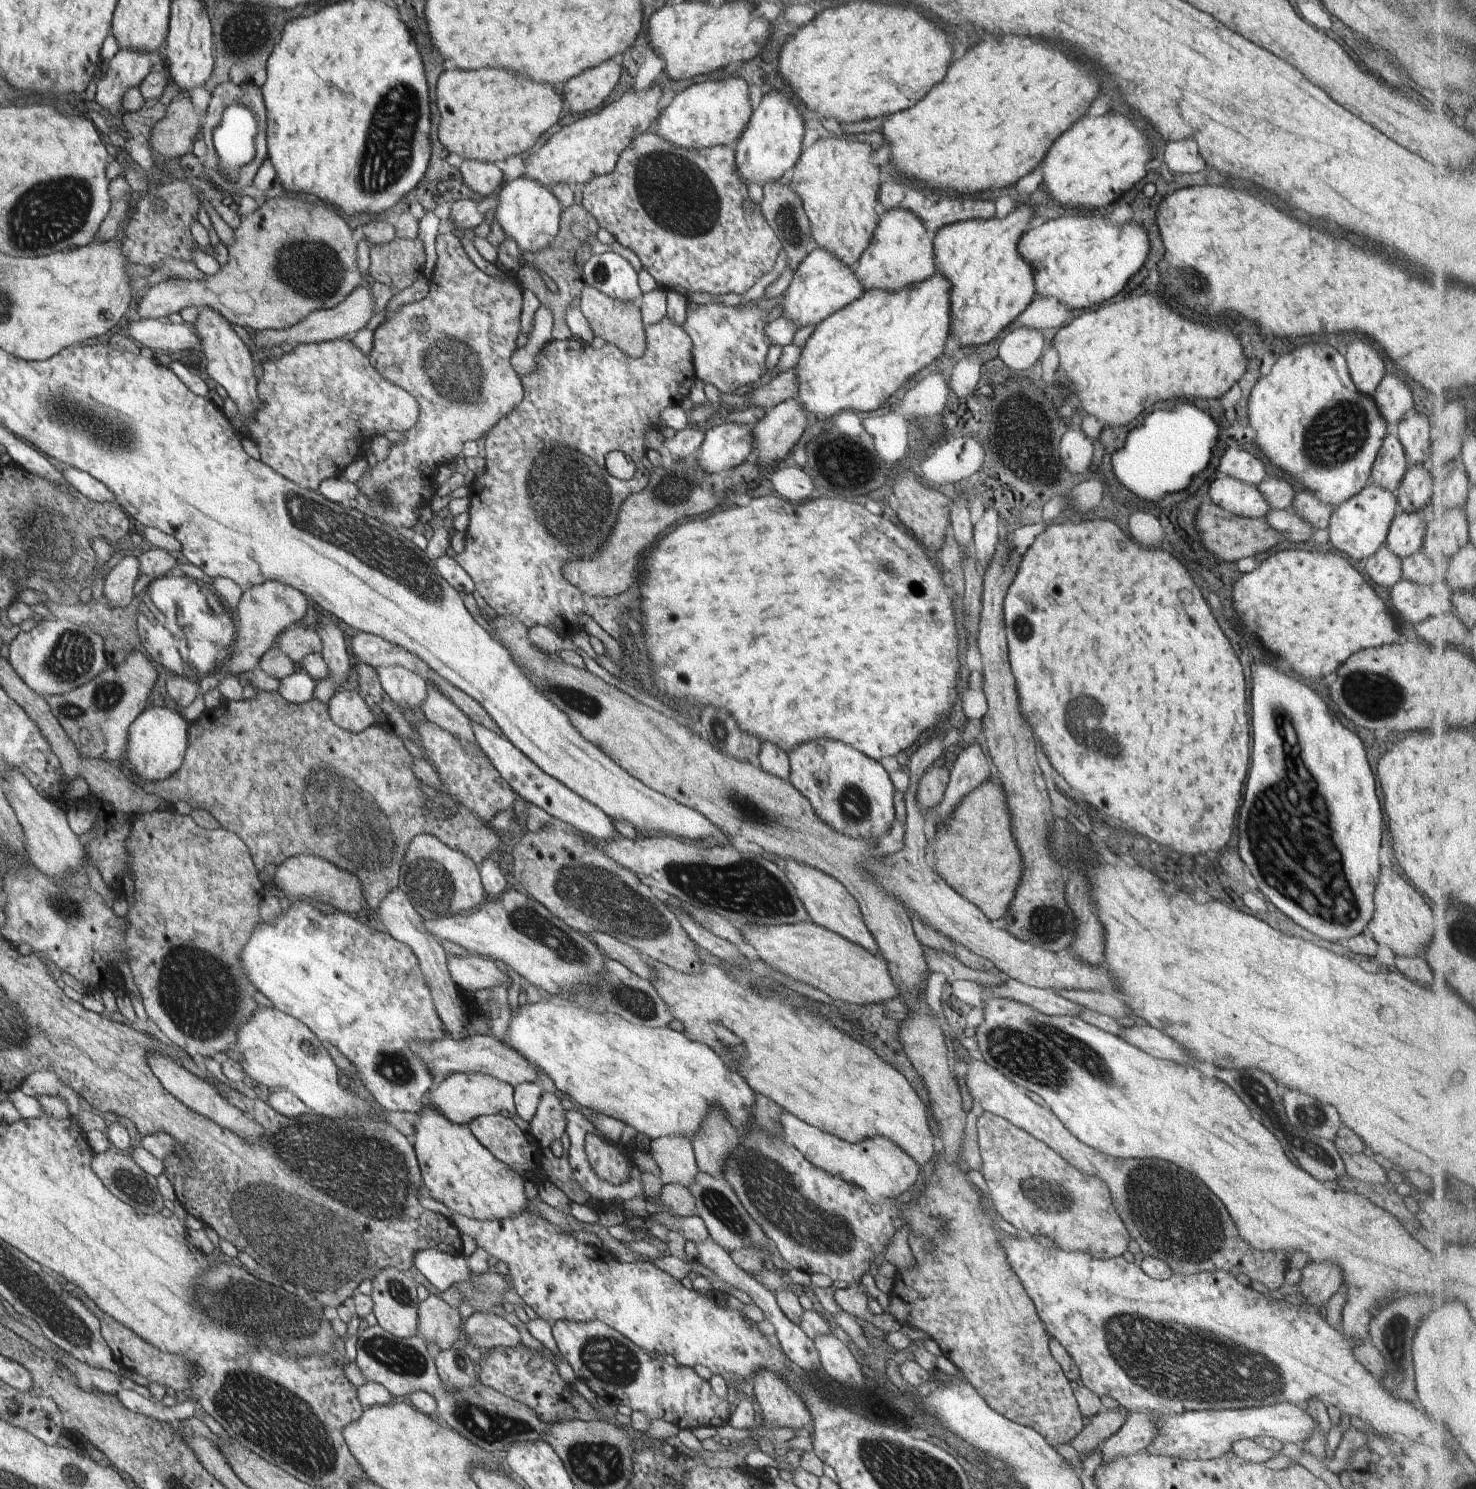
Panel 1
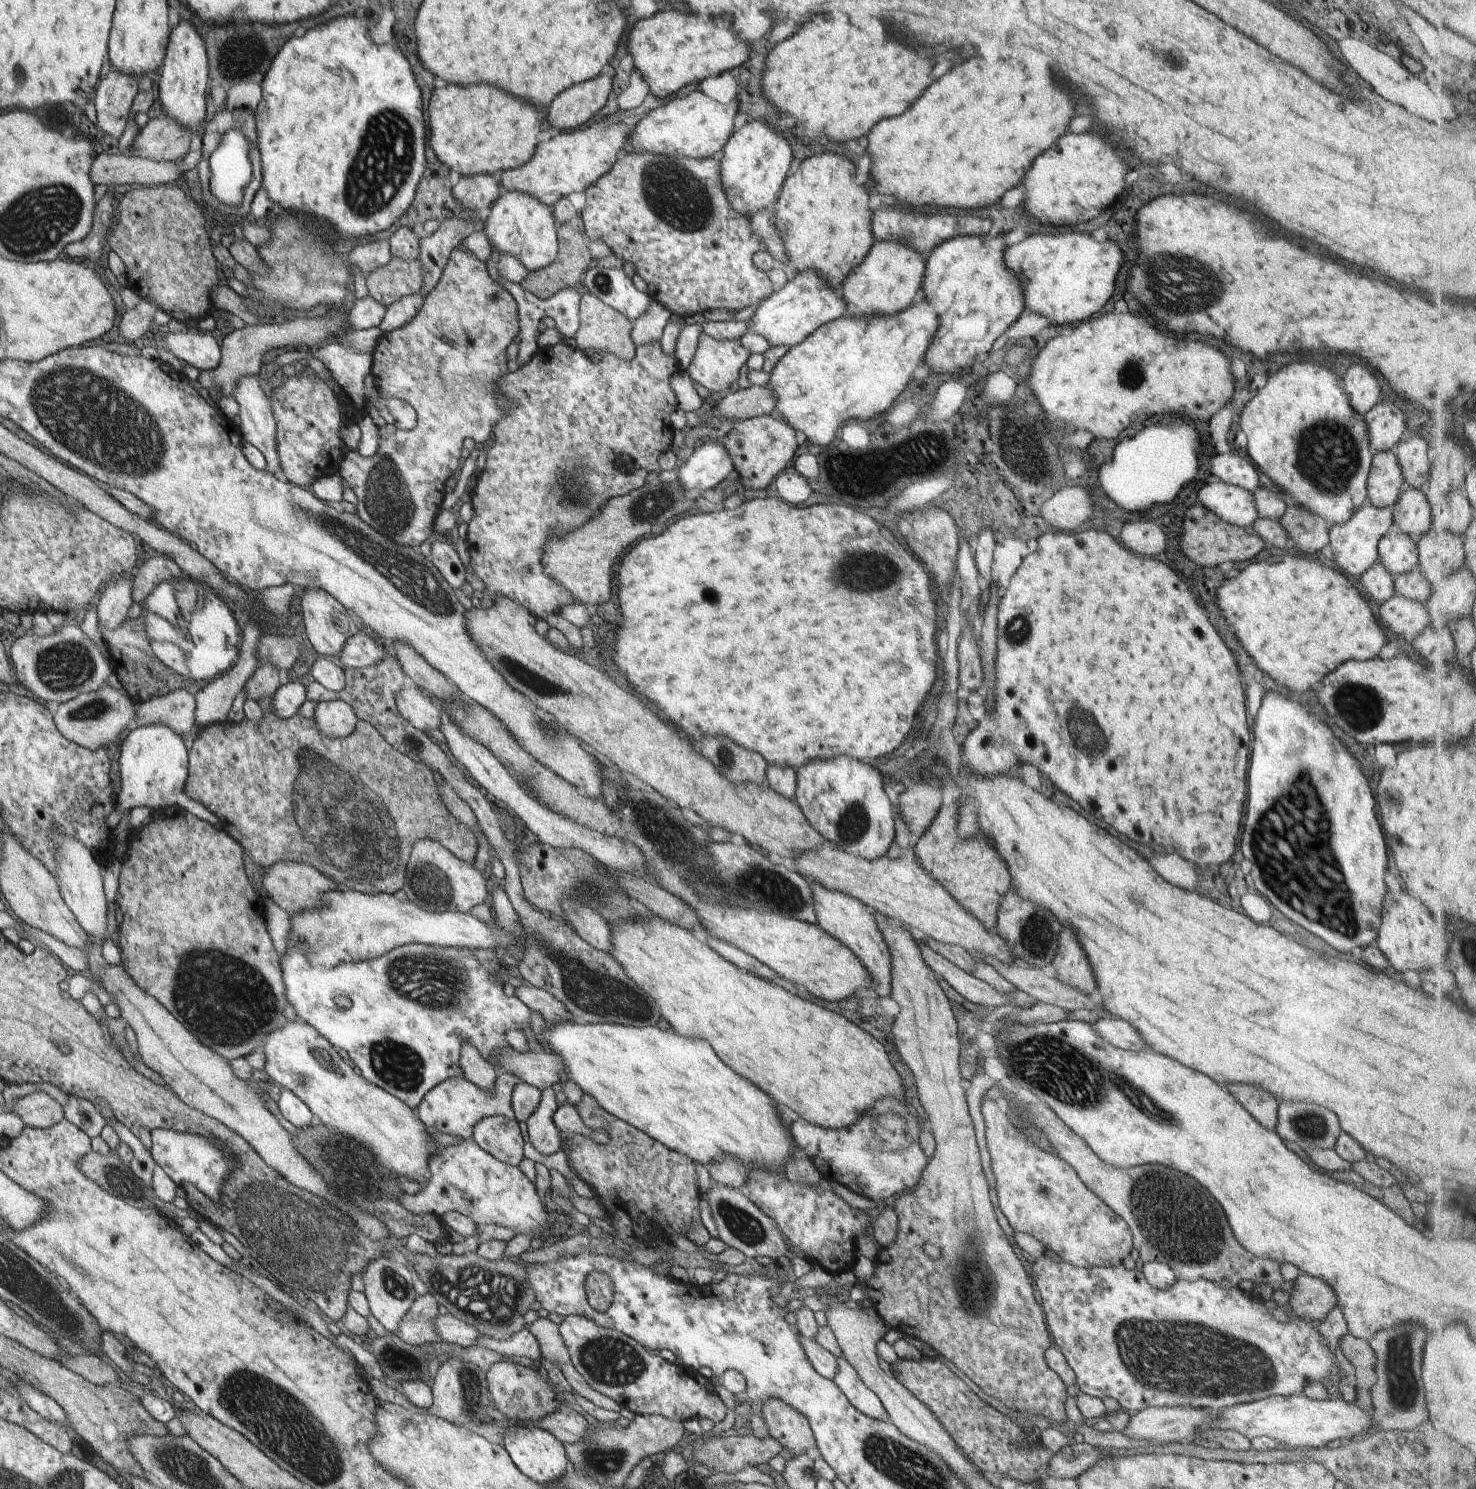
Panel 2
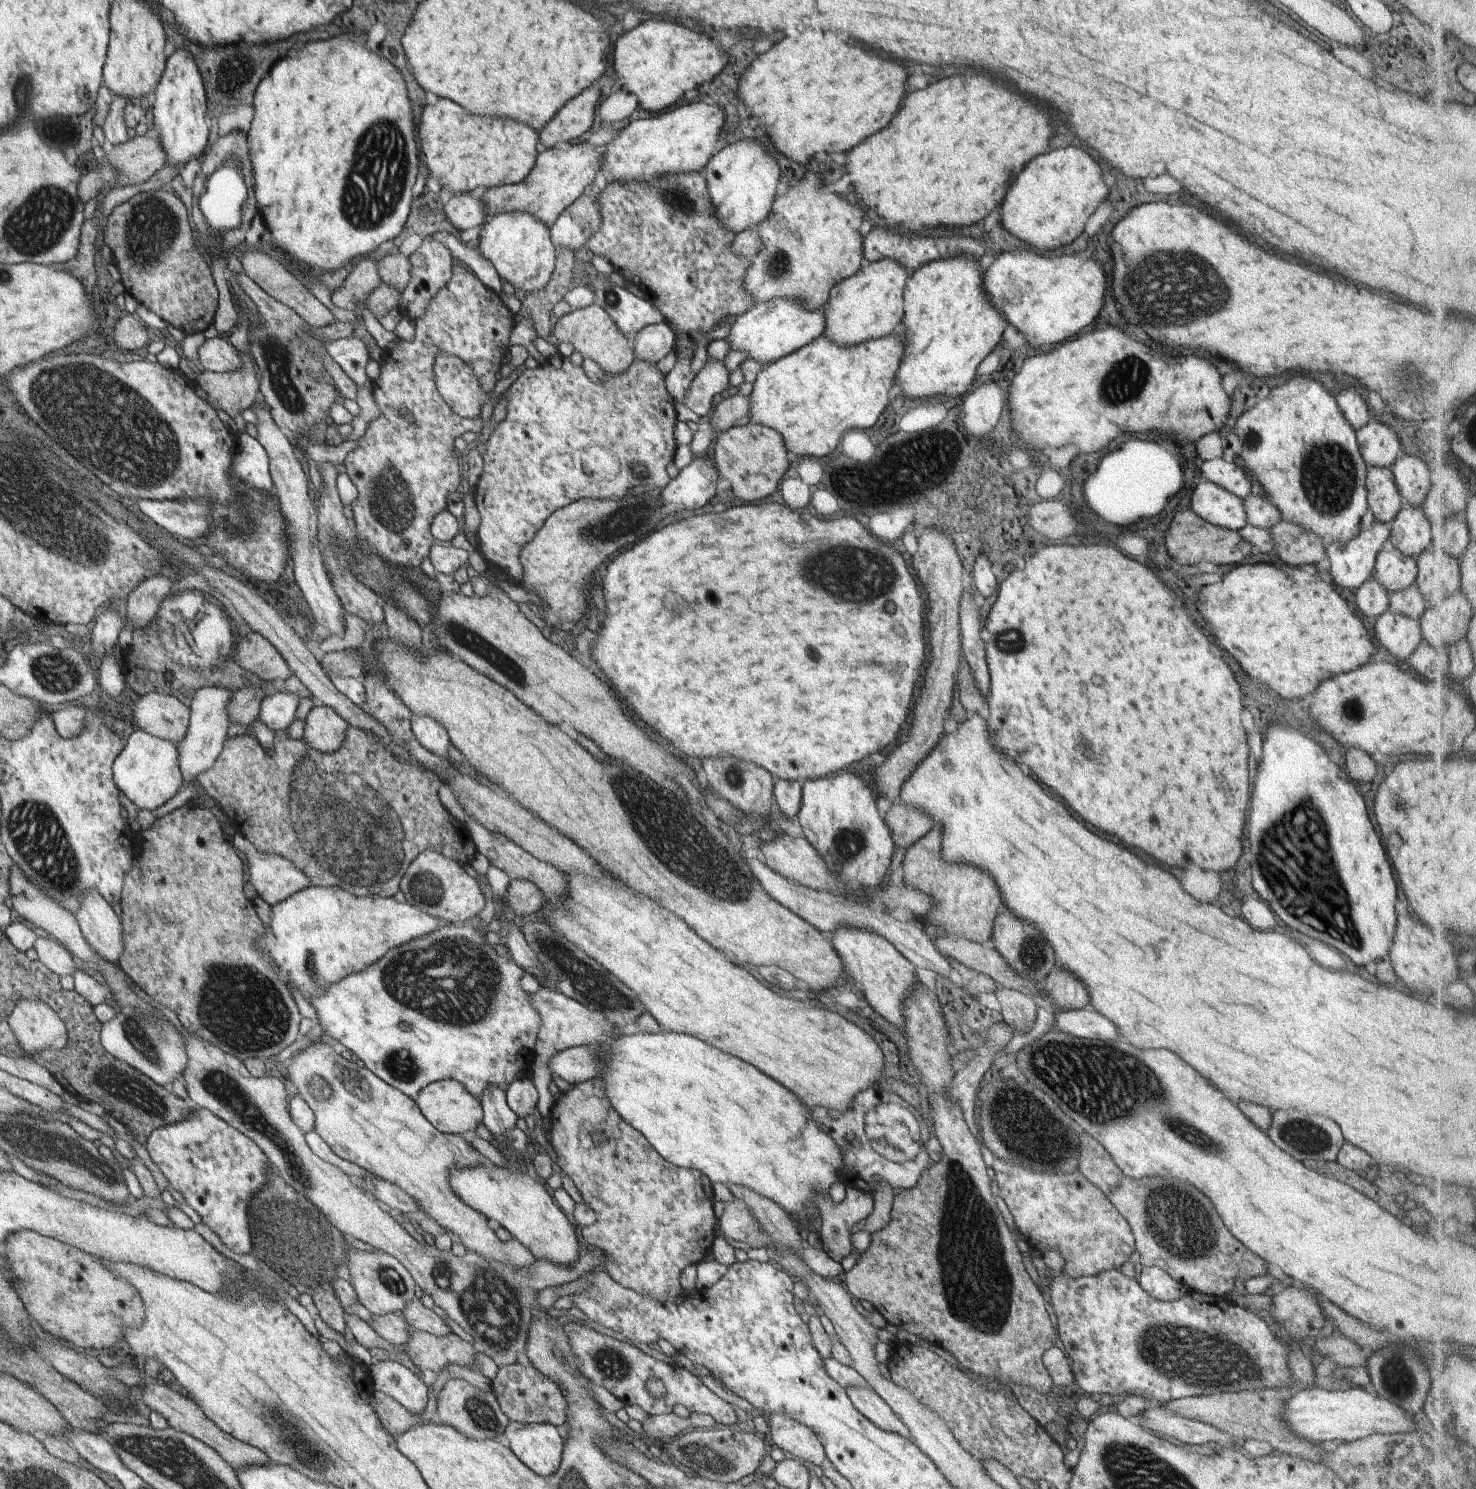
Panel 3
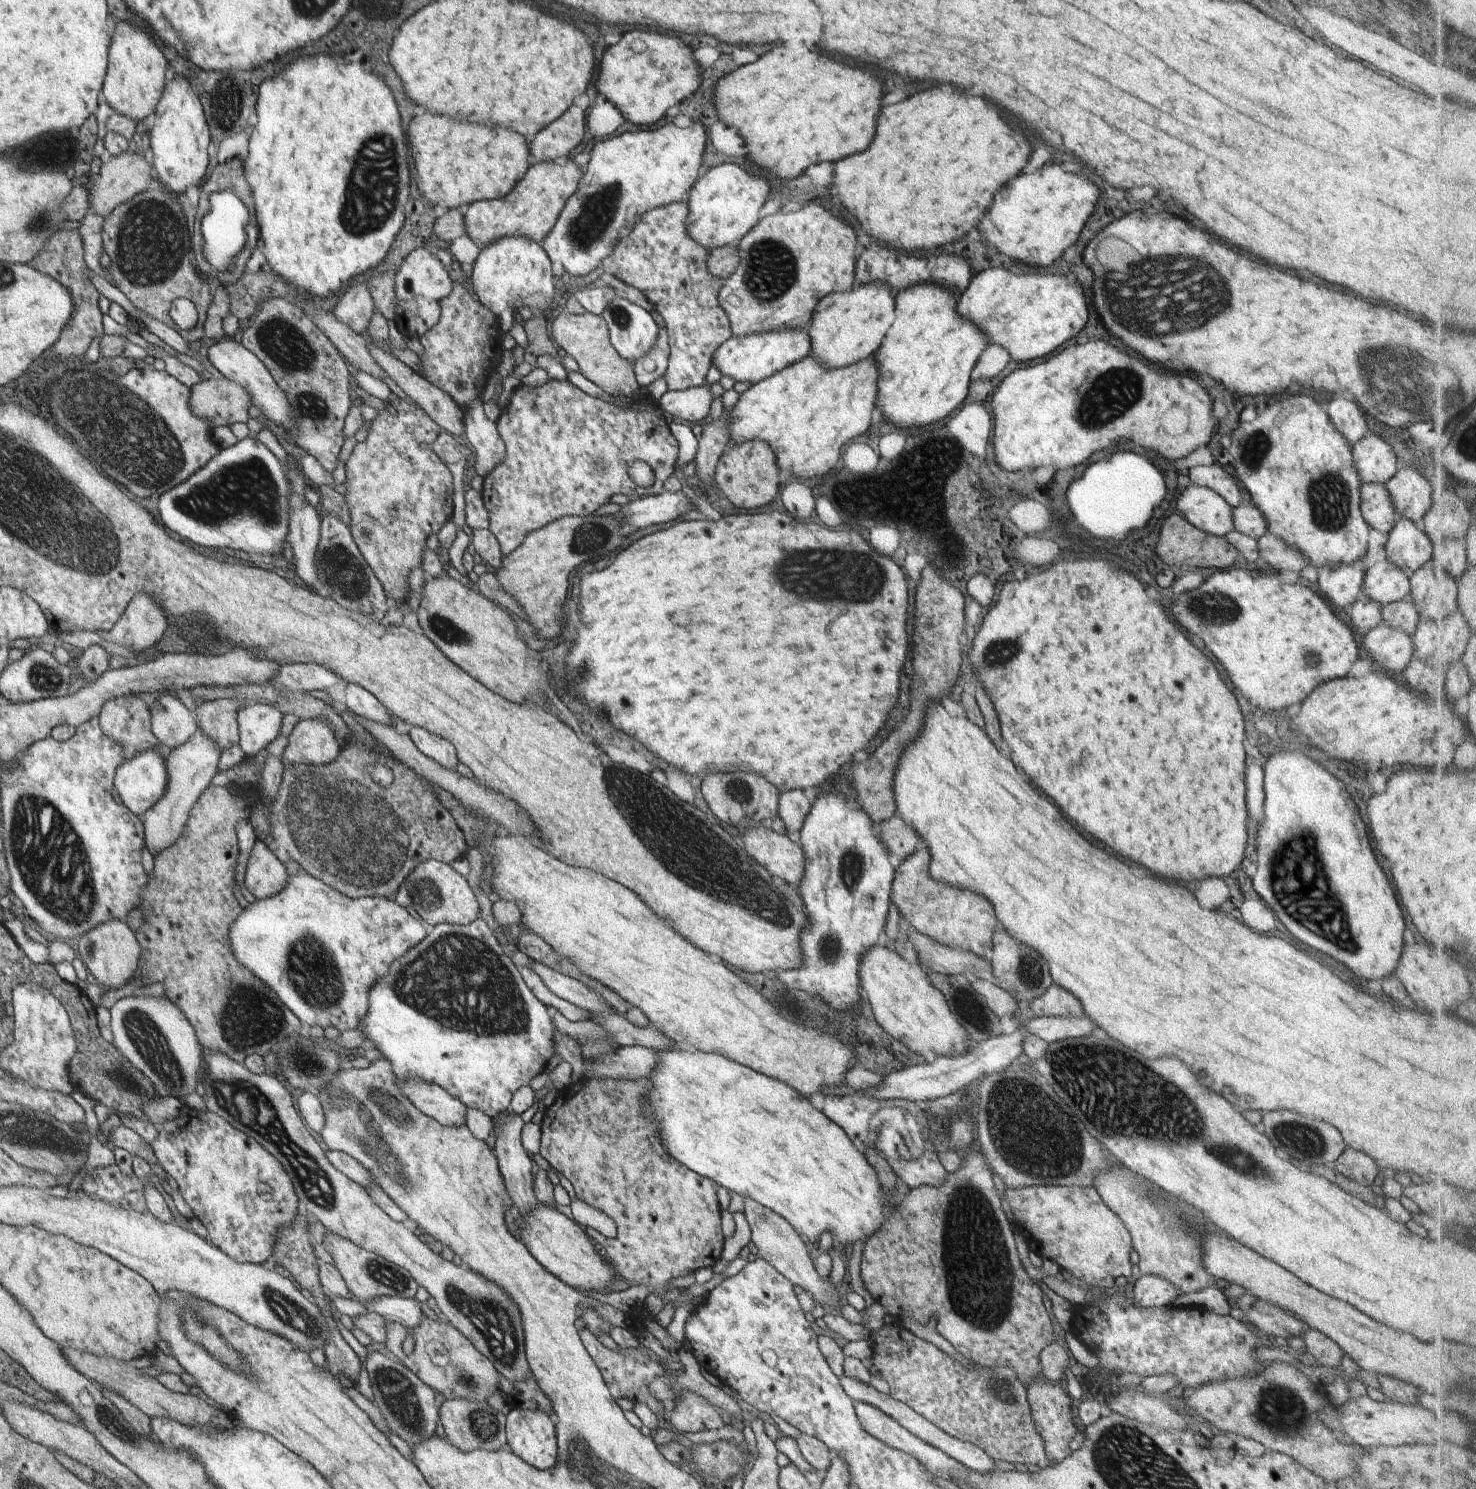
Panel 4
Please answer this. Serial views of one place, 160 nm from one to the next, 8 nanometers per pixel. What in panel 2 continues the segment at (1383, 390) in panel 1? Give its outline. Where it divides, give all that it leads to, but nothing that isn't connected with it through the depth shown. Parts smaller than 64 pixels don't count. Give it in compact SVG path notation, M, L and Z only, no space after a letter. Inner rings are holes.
M1381 400L1363 416L1372 453L1394 449L1404 438L1408 428L1405 413L1392 404Z

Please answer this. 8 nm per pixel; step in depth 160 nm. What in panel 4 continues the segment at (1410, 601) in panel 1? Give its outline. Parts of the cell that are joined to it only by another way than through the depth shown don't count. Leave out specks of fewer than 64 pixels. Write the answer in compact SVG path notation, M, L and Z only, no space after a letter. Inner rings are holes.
M1382 623L1363 637L1362 646L1368 652L1366 659L1371 661L1376 668L1384 670L1384 672L1394 672L1394 674L1402 672L1413 658L1412 636L1407 635L1404 631Z

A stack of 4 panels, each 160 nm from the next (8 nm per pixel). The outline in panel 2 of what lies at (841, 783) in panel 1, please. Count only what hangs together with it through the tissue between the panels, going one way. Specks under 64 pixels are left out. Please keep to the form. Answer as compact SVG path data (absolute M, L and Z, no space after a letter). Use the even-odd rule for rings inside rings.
M840 755L834 759L816 759L798 767L794 801L800 807L810 826L819 832L831 846L846 851L855 857L876 860L884 857L890 844L895 841L894 806L891 804L882 783L883 776L877 768L865 761Z

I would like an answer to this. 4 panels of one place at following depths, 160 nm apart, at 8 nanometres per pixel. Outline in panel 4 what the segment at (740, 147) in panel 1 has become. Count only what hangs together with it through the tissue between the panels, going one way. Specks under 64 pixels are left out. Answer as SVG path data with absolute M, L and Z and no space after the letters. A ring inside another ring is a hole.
M735 163L710 168L685 197L689 210L685 218L687 233L708 251L726 245L734 247L760 220L760 208L771 194L766 180L747 174Z

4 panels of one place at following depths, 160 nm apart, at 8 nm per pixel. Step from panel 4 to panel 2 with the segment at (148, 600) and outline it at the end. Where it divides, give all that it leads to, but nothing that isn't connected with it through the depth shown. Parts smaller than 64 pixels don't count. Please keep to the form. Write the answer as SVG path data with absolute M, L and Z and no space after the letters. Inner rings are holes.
M164 555L154 556L143 564L133 576L133 602L144 607L144 600L162 581L182 582L183 570L174 562L174 559Z

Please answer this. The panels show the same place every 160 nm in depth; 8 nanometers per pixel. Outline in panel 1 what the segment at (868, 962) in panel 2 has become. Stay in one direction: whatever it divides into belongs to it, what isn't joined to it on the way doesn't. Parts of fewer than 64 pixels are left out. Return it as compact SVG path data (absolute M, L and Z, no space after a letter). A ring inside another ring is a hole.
M787 859L785 863L786 868L784 872L786 876L795 886L797 895L803 902L806 912L810 915L810 918L813 918L813 921L817 925L827 928L843 936L846 940L860 945L868 952L875 955L880 954L877 942L859 909L859 904L841 882L806 863L799 863L794 859Z

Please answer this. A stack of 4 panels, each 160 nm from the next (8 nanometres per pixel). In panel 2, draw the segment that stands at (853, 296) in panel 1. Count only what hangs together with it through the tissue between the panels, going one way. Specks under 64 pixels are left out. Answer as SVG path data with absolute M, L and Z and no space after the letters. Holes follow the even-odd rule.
M813 270L801 271L792 281L788 281L781 288L775 288L773 293L754 309L752 317L747 321L747 330L766 338L770 346L792 348L822 325L844 316L846 309L840 290L829 287Z

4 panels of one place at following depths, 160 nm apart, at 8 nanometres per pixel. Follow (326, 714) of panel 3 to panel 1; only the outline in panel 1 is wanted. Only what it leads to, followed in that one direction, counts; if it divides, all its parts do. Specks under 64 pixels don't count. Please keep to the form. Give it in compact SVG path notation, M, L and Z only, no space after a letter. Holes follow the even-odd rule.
M340 691L327 702L327 711L331 719L344 730L359 733L376 724L366 700L360 693Z

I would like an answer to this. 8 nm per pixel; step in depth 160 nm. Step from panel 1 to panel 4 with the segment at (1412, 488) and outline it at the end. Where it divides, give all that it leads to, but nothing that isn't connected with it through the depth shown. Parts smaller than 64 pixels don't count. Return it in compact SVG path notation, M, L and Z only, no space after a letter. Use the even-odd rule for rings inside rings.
M1398 518L1385 543L1386 560L1410 576L1431 560L1435 547L1420 525Z

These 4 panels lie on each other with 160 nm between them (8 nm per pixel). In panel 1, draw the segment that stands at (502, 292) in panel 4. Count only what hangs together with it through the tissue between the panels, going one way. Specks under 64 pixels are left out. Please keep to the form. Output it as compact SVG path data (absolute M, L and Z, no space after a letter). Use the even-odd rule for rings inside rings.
M524 175L510 181L502 187L498 206L495 208L495 219L502 226L506 237L510 237L518 248L525 253L546 252L554 242L560 222L560 203L546 187L536 178Z

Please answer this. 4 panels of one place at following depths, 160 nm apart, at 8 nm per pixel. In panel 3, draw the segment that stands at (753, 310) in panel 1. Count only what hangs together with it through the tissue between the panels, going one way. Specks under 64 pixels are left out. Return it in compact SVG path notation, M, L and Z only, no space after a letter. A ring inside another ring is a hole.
M708 357L706 365L688 387L682 403L698 416L706 416L712 408L714 396L720 396L730 386L729 376L724 361L710 360Z

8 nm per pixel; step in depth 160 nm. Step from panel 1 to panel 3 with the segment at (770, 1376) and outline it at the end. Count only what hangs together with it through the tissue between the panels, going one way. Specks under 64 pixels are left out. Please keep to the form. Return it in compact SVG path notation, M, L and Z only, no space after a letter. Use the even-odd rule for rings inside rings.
M783 1414L771 1416L768 1439L778 1448L782 1448L787 1455L812 1462L817 1469L827 1458L824 1447L816 1434L806 1425Z

